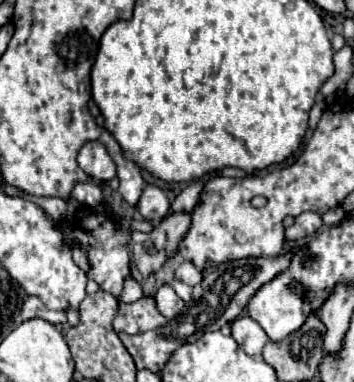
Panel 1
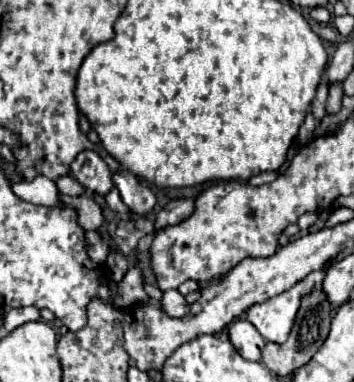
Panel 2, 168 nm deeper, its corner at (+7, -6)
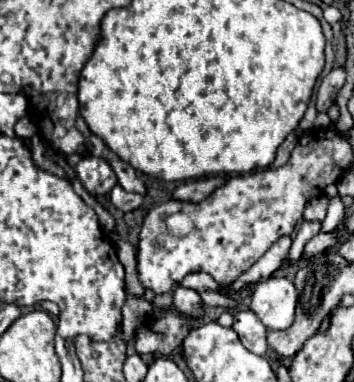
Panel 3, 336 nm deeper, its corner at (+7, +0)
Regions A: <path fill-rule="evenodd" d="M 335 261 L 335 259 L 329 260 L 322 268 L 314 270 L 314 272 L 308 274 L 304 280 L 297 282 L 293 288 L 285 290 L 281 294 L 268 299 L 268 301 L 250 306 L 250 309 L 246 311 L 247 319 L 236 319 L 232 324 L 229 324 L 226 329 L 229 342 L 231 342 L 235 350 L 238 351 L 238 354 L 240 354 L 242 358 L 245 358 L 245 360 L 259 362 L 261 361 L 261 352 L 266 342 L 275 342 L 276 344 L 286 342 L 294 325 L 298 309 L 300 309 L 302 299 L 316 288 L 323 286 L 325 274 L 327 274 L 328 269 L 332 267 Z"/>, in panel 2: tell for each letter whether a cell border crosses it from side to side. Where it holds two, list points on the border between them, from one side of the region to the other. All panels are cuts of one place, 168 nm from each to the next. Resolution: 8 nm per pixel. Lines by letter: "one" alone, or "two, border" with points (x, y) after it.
A: two, border (247, 319), (256, 330), (266, 341)

